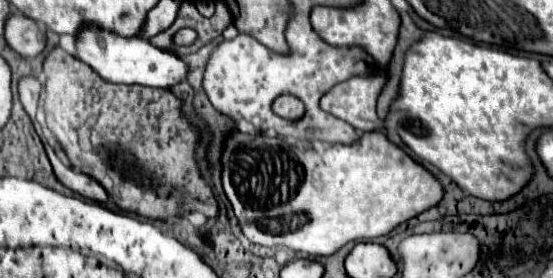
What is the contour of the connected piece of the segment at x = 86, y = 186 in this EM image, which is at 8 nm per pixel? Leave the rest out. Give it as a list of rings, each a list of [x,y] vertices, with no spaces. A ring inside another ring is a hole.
[[[47,151],[47,155],[49,155],[49,161],[51,161],[51,165],[53,165],[53,171],[55,171],[57,179],[59,179],[67,189],[71,189],[71,191],[75,191],[75,193],[79,193],[79,195],[83,195],[85,199],[91,199],[91,201],[99,201],[99,203],[105,203],[105,201],[107,201],[107,191],[105,191],[93,177],[83,175],[83,173],[79,173],[79,171],[75,171],[75,169],[63,165],[63,163],[57,159],[55,151]]]

